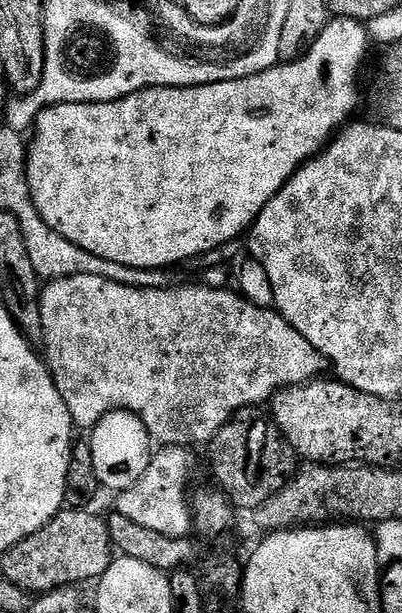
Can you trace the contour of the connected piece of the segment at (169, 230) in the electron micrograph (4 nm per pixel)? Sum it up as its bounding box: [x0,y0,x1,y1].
[26,17,372,270]

